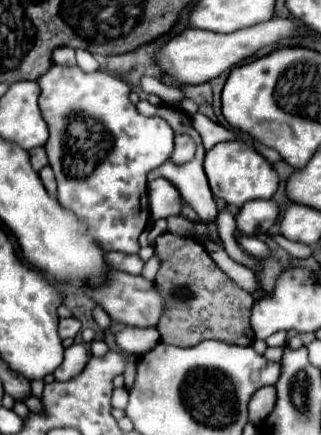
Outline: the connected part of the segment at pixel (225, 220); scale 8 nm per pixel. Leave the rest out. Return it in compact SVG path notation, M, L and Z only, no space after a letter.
M225 209L223 213L219 213L217 225L219 225L219 237L221 237L221 241L223 241L225 251L227 251L237 263L247 265L249 269L257 269L259 261L253 259L253 257L249 257L249 255L237 245L237 241L235 241L235 217L233 217L233 213L229 213L227 209Z

